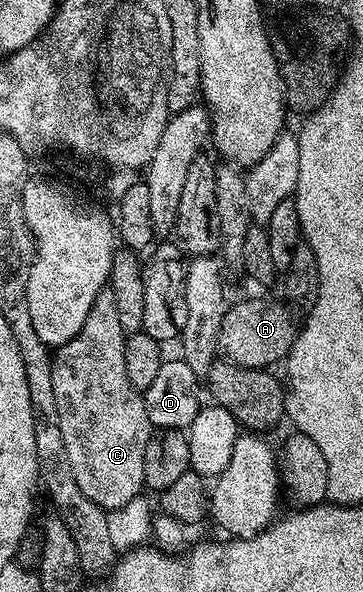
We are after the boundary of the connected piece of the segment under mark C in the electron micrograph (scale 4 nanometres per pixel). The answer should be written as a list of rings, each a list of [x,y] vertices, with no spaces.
[[[107,287],[92,303],[84,327],[52,353],[56,415],[60,415],[60,435],[64,435],[73,479],[88,499],[107,511],[121,508],[143,492],[144,447],[152,436],[145,396],[128,383],[124,371],[127,336],[120,327],[114,290]]]

